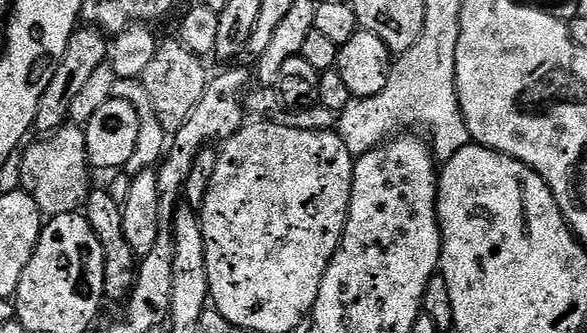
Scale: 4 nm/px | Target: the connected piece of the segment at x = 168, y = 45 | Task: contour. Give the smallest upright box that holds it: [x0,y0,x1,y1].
[140,38,210,136]

